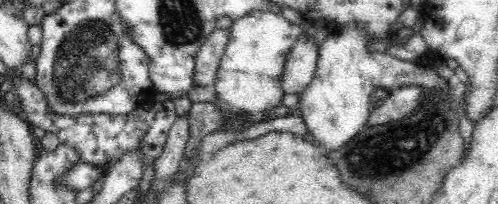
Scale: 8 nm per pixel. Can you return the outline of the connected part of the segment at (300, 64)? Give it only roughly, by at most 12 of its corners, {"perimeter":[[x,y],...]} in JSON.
{"perimeter":[[305,33],[283,63],[283,95],[299,95],[316,71],[318,48]]}

